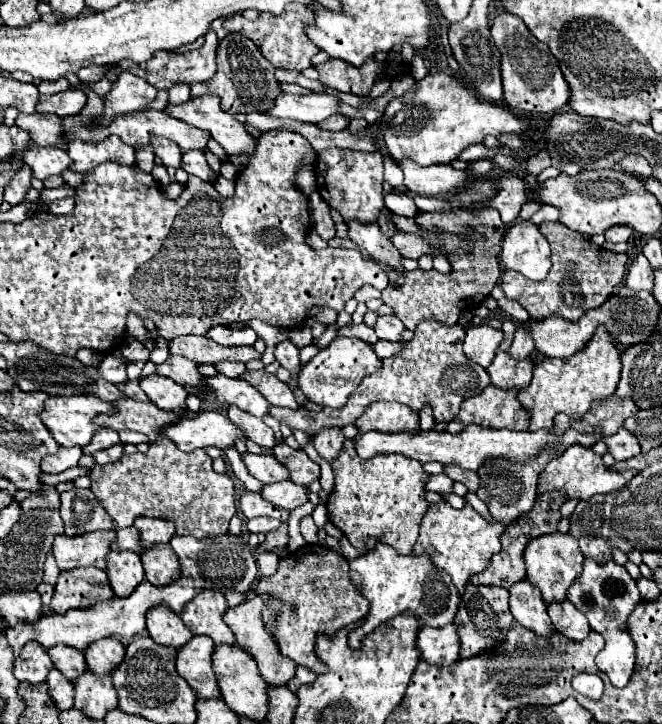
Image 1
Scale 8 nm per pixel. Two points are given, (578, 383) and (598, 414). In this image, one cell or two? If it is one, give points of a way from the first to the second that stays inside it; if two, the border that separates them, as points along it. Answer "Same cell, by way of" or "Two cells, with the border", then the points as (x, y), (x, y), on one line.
Two cells, with the border (556, 422), (556, 417), (562, 413), (575, 420), (584, 418), (595, 402), (605, 401), (609, 396), (614, 395)

